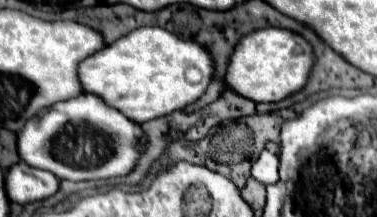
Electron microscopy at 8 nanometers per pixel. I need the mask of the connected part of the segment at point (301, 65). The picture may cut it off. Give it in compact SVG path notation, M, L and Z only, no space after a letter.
M263 28L259 32L251 32L251 36L243 36L241 44L235 46L227 70L227 84L237 94L255 102L279 102L305 88L313 64L313 46L307 44L301 34L285 28Z

